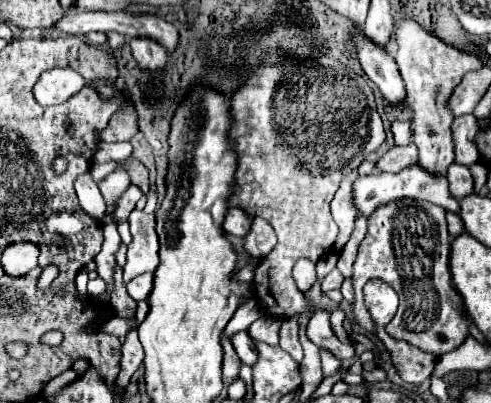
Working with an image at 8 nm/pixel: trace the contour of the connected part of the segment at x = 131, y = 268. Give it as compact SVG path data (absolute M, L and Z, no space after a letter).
M133 211L129 215L129 227L133 243L127 249L127 265L123 269L123 283L127 285L133 277L155 271L159 265L159 241L155 233L155 215L143 215Z

